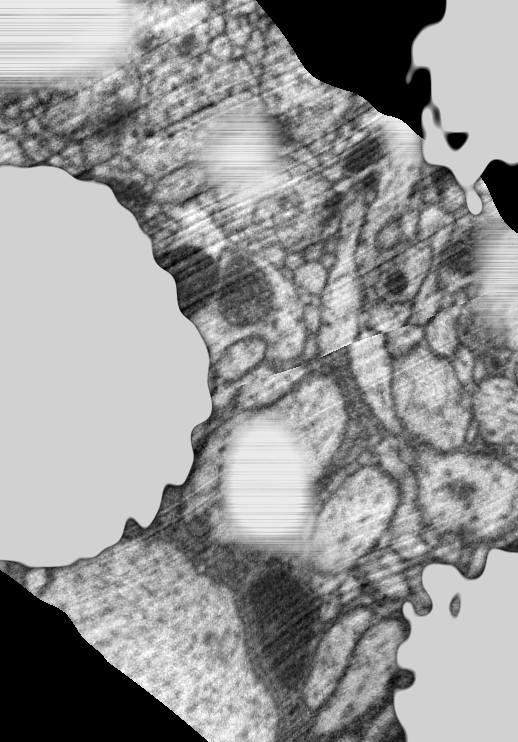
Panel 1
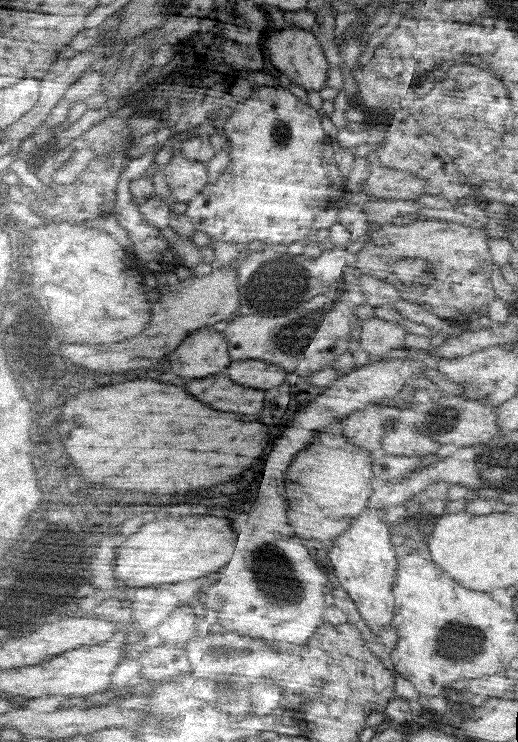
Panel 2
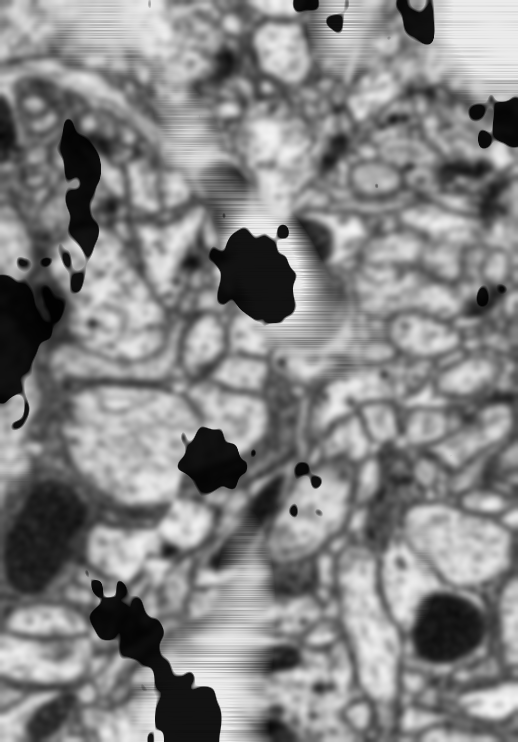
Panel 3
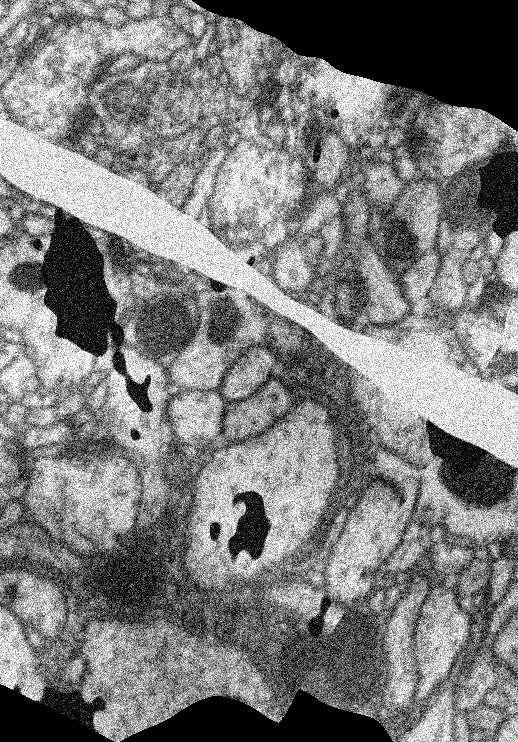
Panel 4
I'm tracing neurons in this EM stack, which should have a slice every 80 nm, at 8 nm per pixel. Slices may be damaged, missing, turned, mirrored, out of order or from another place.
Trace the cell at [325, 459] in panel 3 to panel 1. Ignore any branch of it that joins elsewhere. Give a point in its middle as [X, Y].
[401, 335]

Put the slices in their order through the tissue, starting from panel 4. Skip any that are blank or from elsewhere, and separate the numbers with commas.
4, 2, 1, 3

